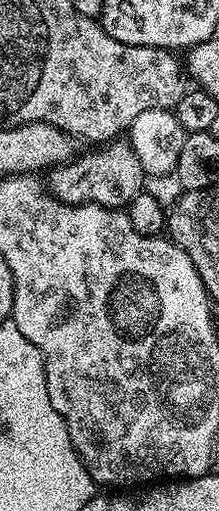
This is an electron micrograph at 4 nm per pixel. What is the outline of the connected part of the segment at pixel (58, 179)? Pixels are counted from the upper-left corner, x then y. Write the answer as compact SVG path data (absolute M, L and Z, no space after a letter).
M112 140L98 148L91 148L88 154L81 154L50 171L49 193L57 200L70 206L94 202L108 206L111 210L118 210L126 208L144 189L145 175L141 168L141 160L137 160L137 152L133 152L130 141Z

